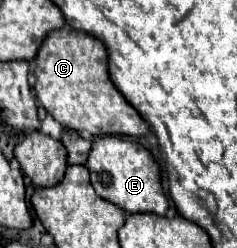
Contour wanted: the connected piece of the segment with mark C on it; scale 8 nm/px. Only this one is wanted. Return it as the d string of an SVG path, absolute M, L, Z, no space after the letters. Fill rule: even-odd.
M66 29L50 33L32 63L32 73L36 75L36 99L64 129L76 129L78 133L90 131L92 135L148 133L146 121L122 97L122 93L114 89L108 77L106 49L92 35L88 37Z

